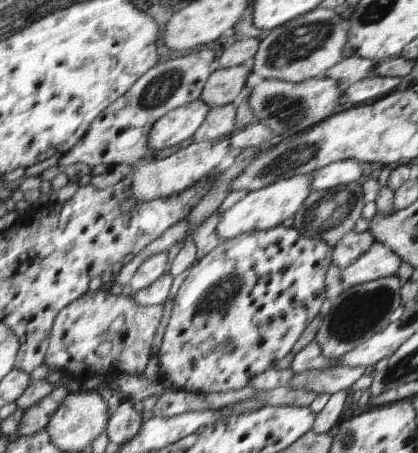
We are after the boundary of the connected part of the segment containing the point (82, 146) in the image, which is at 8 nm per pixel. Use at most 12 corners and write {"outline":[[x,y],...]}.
{"outline":[[215,54],[157,63],[58,162],[133,167],[156,201],[209,174],[231,133],[156,160],[157,121],[200,99]]}

